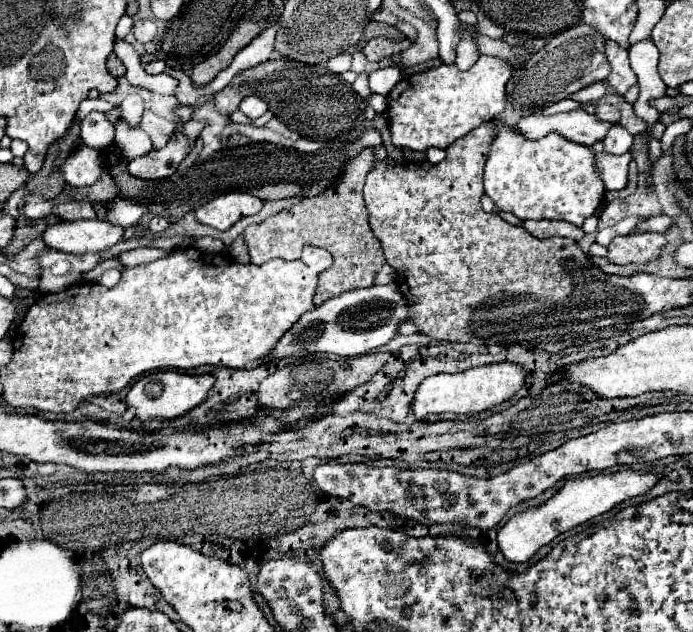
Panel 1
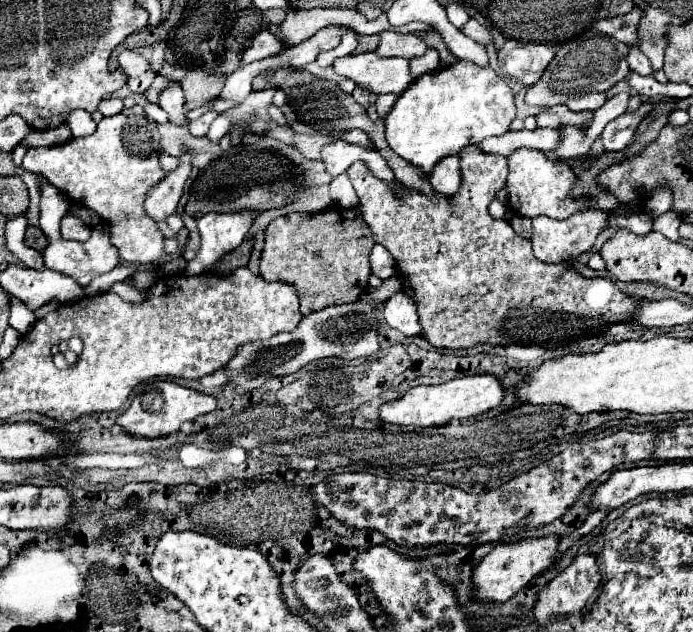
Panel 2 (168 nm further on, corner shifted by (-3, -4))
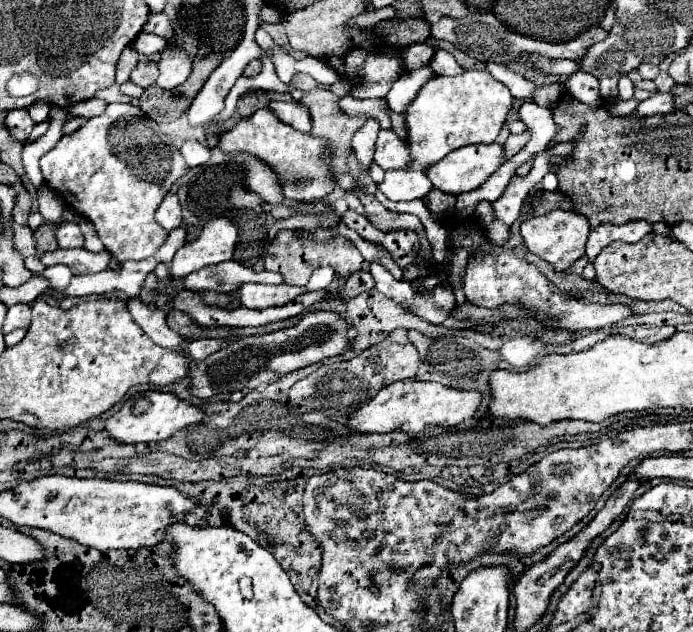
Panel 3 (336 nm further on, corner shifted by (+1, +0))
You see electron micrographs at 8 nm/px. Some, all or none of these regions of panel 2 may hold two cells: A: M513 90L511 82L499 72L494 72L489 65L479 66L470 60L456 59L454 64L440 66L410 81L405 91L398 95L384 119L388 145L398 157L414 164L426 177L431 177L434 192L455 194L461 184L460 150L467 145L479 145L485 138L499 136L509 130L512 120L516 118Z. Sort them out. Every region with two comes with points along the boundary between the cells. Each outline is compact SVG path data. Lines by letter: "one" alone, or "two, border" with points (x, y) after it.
A: two, border (457, 155), (441, 157), (432, 167), (430, 171), (431, 176)

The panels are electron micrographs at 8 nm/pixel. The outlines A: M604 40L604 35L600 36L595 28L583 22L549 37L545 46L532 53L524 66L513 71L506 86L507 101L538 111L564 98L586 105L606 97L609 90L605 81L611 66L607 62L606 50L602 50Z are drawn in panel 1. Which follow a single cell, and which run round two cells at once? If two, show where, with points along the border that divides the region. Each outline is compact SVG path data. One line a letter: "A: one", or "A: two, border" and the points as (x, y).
A: two, border (604, 81), (587, 84), (569, 97)

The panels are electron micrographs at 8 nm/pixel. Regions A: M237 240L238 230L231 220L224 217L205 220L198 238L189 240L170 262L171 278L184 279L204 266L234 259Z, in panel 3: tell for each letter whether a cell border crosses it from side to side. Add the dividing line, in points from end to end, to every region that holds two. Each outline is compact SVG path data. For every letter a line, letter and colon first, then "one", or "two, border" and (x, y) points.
A: one

